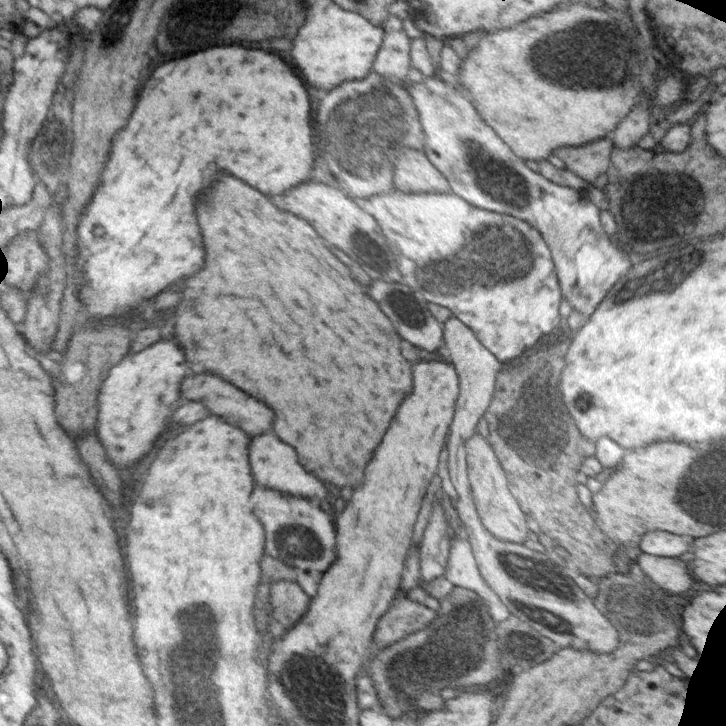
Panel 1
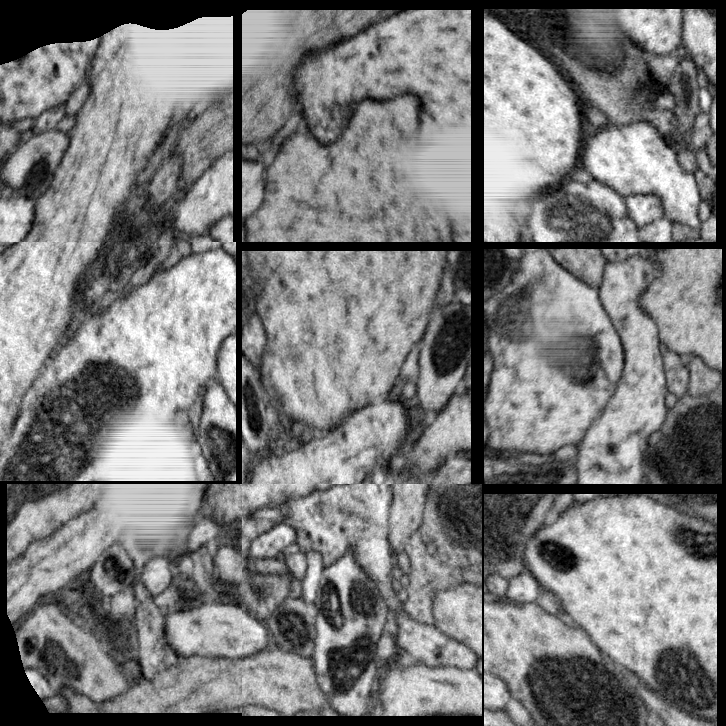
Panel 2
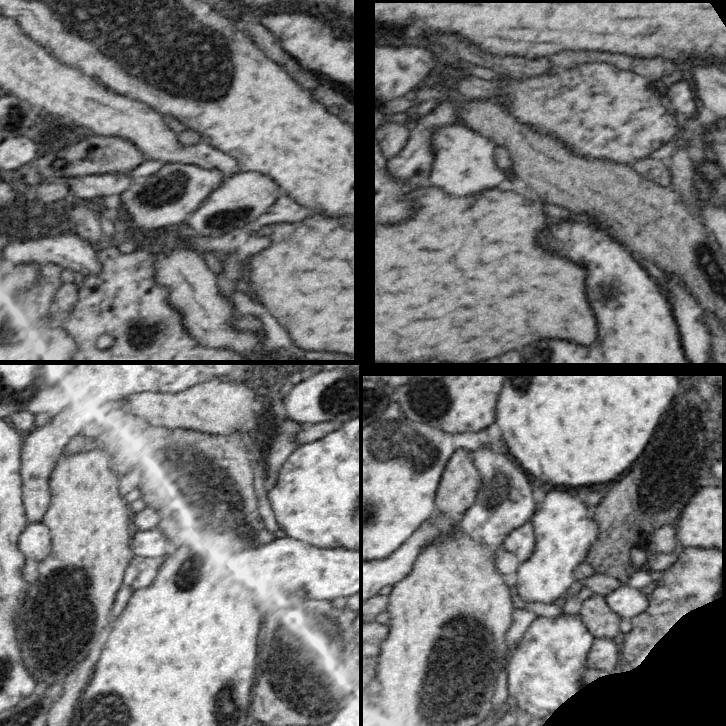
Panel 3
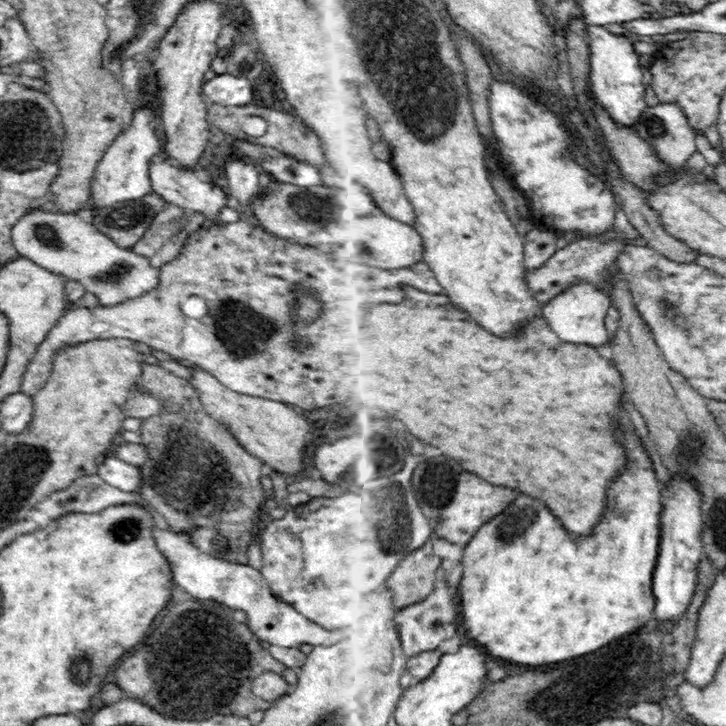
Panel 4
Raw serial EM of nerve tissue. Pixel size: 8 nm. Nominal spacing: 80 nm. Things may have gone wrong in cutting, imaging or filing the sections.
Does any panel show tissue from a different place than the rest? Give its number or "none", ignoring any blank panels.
none

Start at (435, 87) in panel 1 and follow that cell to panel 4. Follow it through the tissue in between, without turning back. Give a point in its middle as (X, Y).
(240, 586)

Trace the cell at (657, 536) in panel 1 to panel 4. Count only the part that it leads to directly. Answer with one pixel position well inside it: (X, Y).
(17, 410)

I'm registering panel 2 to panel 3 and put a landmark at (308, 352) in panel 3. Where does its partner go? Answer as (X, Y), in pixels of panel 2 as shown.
(398, 377)

